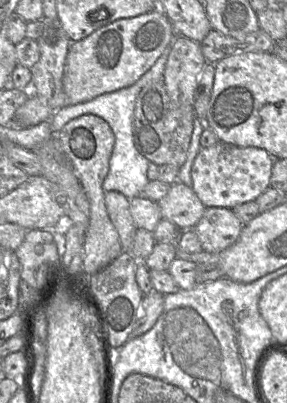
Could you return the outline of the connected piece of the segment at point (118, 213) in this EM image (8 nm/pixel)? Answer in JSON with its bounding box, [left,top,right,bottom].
[104,191,137,251]

